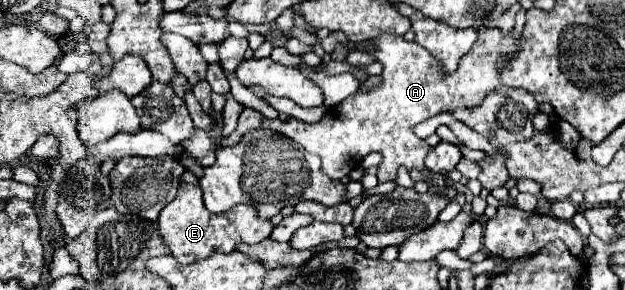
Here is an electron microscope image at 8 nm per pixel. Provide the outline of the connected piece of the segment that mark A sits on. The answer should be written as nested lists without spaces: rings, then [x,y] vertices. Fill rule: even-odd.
[[[482,27],[478,29],[478,41],[472,45],[468,55],[460,59],[456,73],[444,75],[440,71],[440,63],[428,51],[424,51],[424,47],[404,41],[400,35],[384,33],[378,35],[374,43],[374,57],[384,67],[378,87],[372,87],[364,93],[358,91],[342,103],[328,107],[324,117],[316,123],[290,119],[286,123],[274,125],[278,133],[294,139],[306,151],[320,155],[322,171],[332,179],[342,179],[349,175],[354,168],[350,163],[356,166],[355,159],[362,159],[372,151],[384,155],[384,161],[378,167],[380,183],[396,179],[400,165],[406,169],[418,167],[426,171],[424,157],[428,155],[428,143],[414,135],[414,125],[432,115],[454,111],[458,107],[476,107],[486,97],[486,91],[500,85],[500,69],[518,49],[518,43],[512,39],[512,35],[504,37],[496,29]],[[362,119],[368,119],[370,125],[366,125]]]

